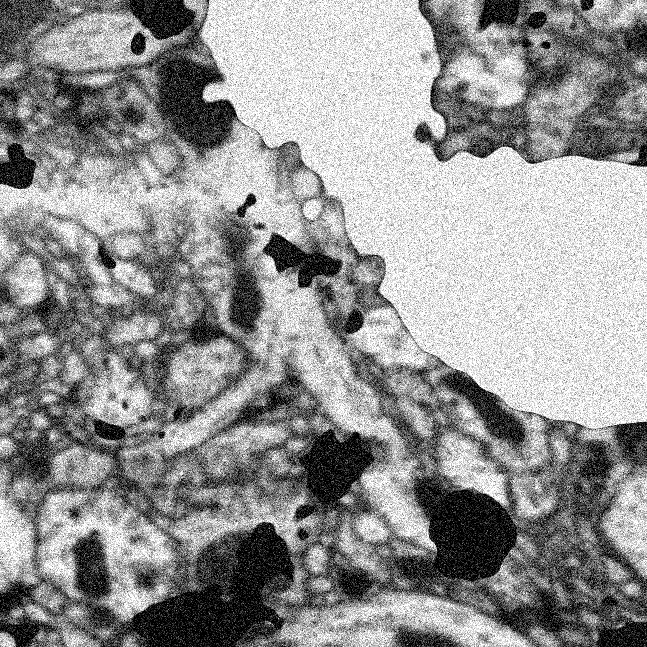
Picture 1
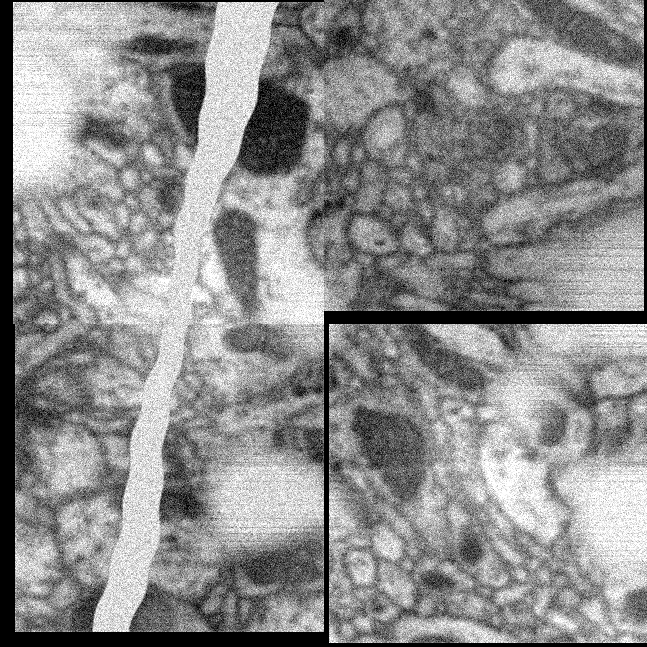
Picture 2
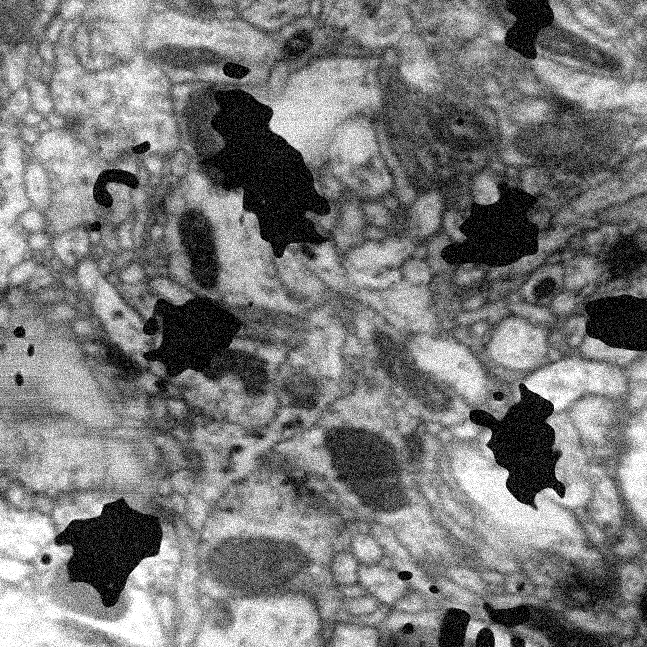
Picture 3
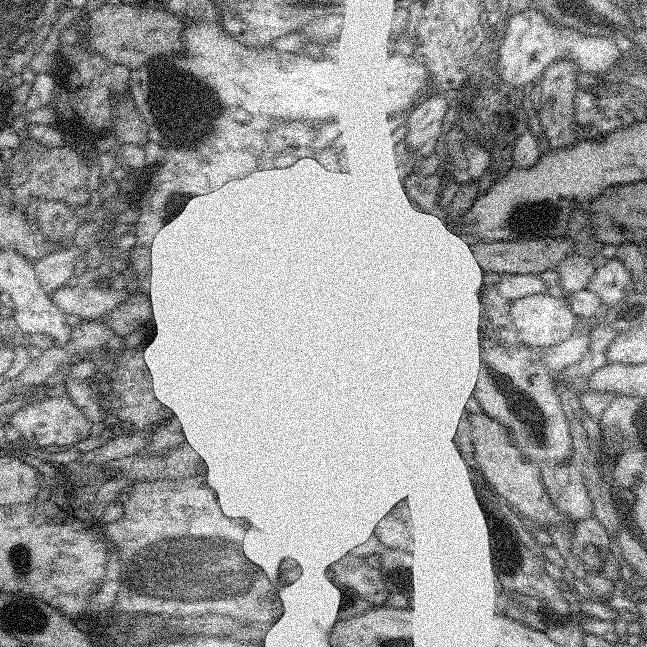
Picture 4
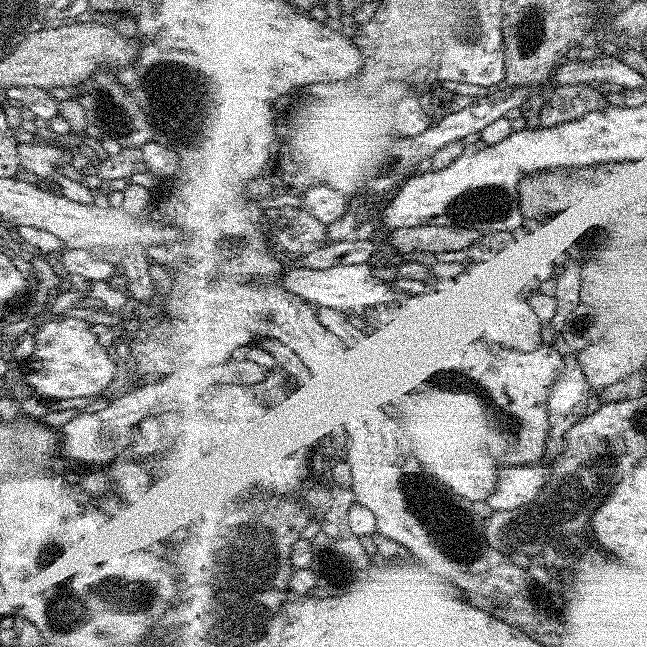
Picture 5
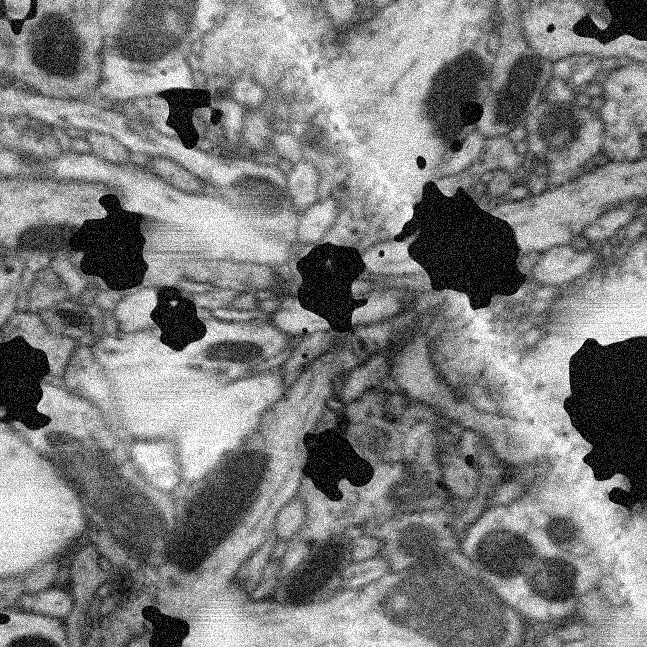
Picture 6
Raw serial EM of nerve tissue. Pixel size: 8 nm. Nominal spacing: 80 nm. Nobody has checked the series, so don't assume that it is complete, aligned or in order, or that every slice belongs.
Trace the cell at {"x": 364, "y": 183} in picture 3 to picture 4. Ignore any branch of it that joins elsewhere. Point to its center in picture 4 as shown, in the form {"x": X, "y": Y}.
{"x": 428, "y": 117}

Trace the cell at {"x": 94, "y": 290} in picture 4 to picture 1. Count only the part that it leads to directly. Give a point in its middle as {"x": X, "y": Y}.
{"x": 135, "y": 278}

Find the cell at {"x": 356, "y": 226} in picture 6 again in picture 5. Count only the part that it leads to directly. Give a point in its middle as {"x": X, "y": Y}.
{"x": 298, "y": 234}

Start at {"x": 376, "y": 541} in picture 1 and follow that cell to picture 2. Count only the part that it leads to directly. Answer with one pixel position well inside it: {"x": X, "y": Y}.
{"x": 386, "y": 544}

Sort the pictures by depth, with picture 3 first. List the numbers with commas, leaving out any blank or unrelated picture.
3, 2, 4, 1, 5, 6

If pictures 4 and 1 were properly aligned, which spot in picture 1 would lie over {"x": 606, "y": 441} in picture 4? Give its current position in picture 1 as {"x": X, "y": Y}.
{"x": 589, "y": 453}

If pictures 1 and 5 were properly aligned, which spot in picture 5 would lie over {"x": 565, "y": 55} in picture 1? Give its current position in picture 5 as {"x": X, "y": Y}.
{"x": 532, "y": 18}

